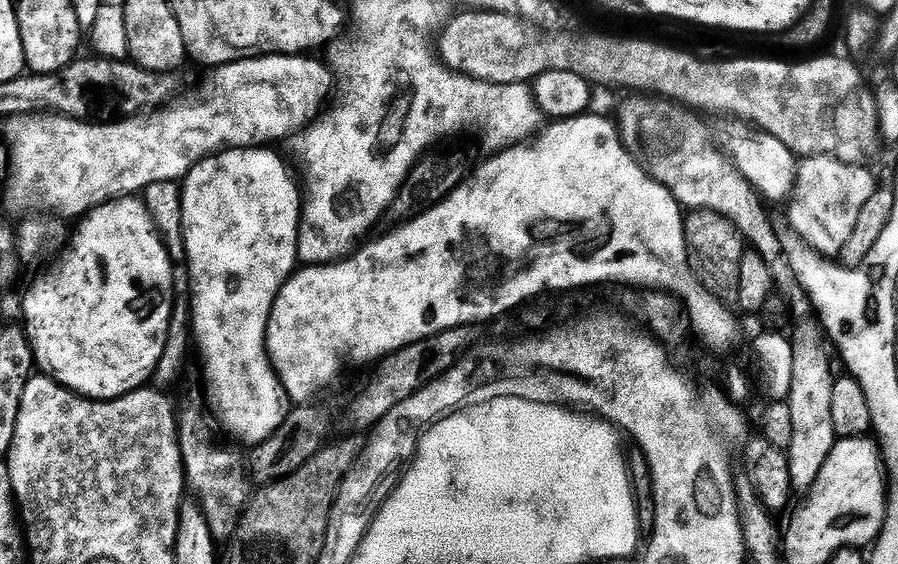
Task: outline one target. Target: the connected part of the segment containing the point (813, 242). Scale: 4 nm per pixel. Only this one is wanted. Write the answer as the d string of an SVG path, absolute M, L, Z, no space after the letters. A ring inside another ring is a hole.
M809 156L799 161L791 203L787 205L788 220L792 223L793 230L804 239L801 241L813 252L819 252L825 258L839 257L842 246L846 246L846 241L854 231L862 206L866 206L870 194L874 194L876 189L878 180L875 175L872 177L870 169L871 167L862 164L847 164L833 156Z

